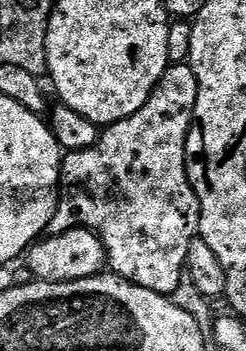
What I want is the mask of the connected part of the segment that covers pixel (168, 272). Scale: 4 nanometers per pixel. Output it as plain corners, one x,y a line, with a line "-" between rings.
189,63
171,64
160,78
160,82
154,88
154,93
148,98
148,102
144,106
140,106
140,110
136,110
136,114
132,114
120,122
109,125
99,135
98,141
92,147
85,148
79,152
66,152
62,158
62,179
60,181
58,209
49,227
49,231
54,234
67,232
69,228
76,227
89,228
90,231
97,232
103,244
106,245
106,259
109,267
125,280
131,280
136,286
144,286
161,296
173,297
174,291
178,289
180,282
184,278
186,259
188,258
188,246
192,246
192,242
199,239
200,202
196,198
196,190
191,186
190,179
186,173
186,139
190,133
190,124
194,120
197,93
198,83
196,82
196,74
190,69

